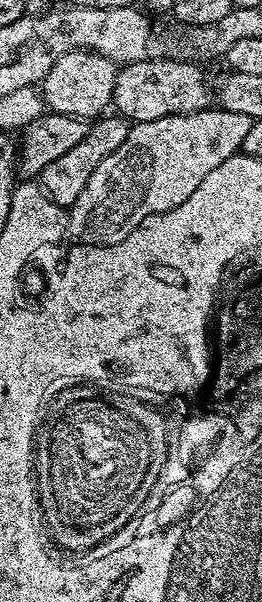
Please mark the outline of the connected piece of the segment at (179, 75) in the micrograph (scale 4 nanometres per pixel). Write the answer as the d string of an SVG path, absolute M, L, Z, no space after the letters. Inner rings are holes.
M147 59L125 63L117 70L112 94L115 114L123 115L132 123L158 121L158 117L185 115L209 110L214 95L208 92L208 83L192 61L178 59Z

